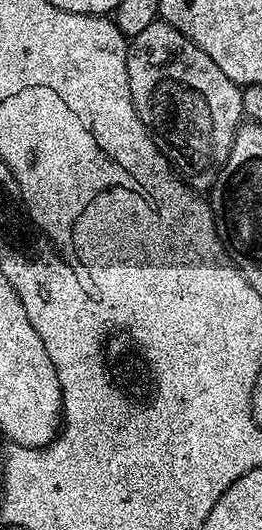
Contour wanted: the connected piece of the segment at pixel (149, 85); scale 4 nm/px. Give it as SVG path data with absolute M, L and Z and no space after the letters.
M161 20L148 24L140 36L129 39L126 48L128 60L128 88L132 92L132 104L140 120L150 131L150 137L160 152L174 167L179 178L195 192L209 191L218 178L218 172L232 152L232 144L239 126L243 125L242 92L240 87L188 36Z

